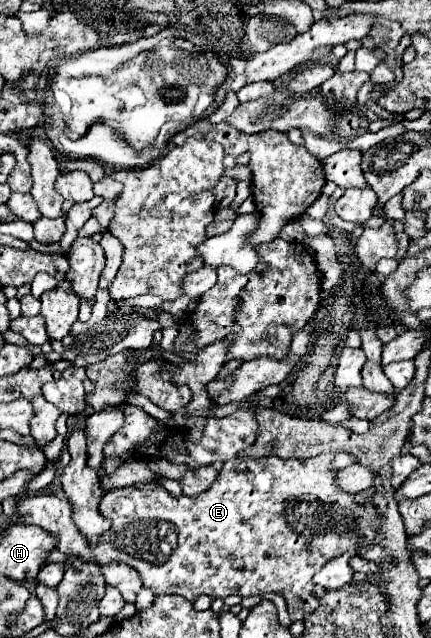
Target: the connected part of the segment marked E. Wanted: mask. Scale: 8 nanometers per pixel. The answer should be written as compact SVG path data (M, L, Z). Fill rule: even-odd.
M321 453L321 455L315 455L315 457L309 457L309 459L279 459L275 455L271 457L263 457L263 459L231 459L223 465L219 477L215 479L215 483L205 491L205 493L199 493L199 495L179 495L179 497L173 497L169 491L165 491L161 485L157 483L149 483L149 485L131 485L131 487L123 487L123 489L113 489L109 493L103 495L101 499L101 505L99 505L99 513L111 521L111 529L103 533L103 539L99 539L99 543L95 543L95 547L91 547L91 543L87 543L87 539L83 539L83 535L79 535L79 529L75 527L73 519L71 519L71 503L67 503L65 499L59 499L55 495L35 495L35 497L27 497L23 501L17 503L17 513L23 515L23 525L39 525L41 529L45 529L49 535L55 535L55 539L59 541L57 543L57 549L69 557L79 557L83 561L89 561L89 563L95 563L95 565L107 565L107 563L125 563L133 569L139 571L141 579L143 579L143 585L149 587L155 595L167 595L167 593L173 593L173 595L181 595L185 597L187 601L195 601L199 595L211 595L213 599L215 597L227 597L227 595L241 595L241 597L251 597L251 595L259 595L259 593L277 593L277 595L283 595L285 601L287 601L287 607L289 607L289 617L291 621L305 621L317 607L319 607L319 599L325 595L325 589L323 587L315 587L313 583L313 575L331 559L331 557L337 557L337 555L343 555L347 553L351 547L355 547L357 551L365 549L365 547L371 547L371 545L377 545L379 541L379 527L383 523L383 517L379 515L379 511L375 509L375 503L373 499L369 497L365 503L357 503L355 501L355 493L347 493L343 491L335 481L337 481L337 469L331 467L335 455L331 453Z

